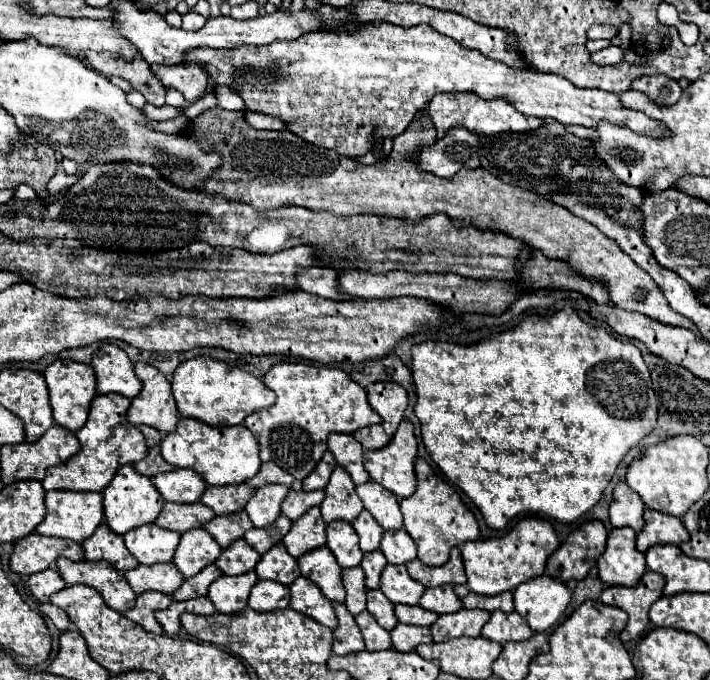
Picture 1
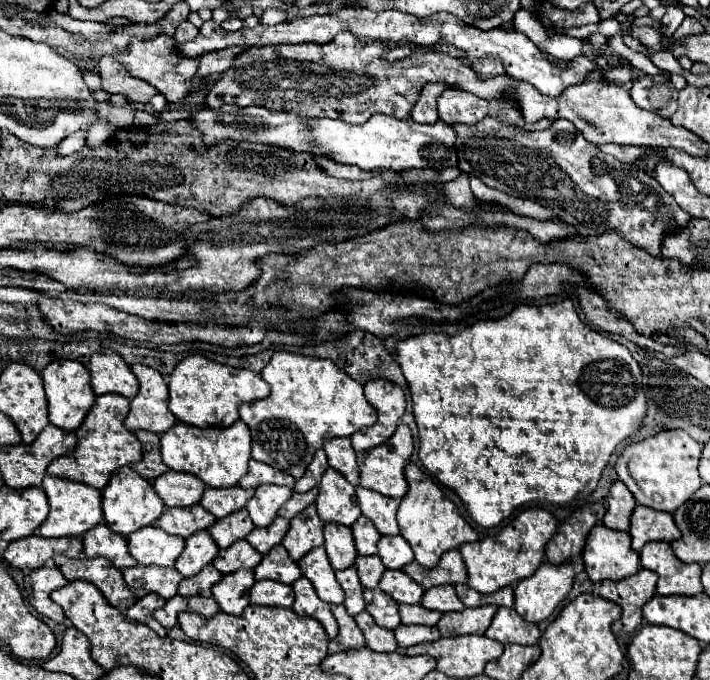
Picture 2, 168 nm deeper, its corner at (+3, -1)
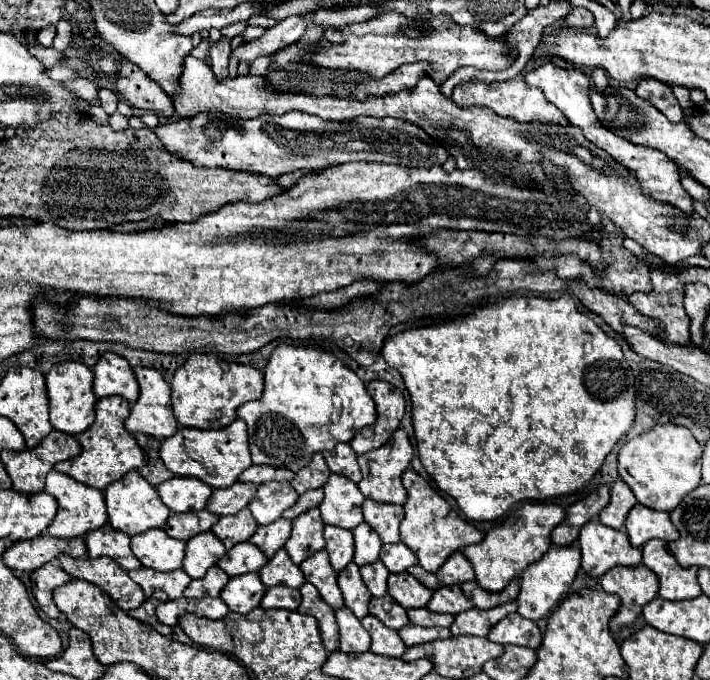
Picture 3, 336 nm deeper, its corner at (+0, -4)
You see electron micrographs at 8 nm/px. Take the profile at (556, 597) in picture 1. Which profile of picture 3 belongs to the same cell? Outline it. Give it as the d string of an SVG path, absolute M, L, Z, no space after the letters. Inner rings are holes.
M551 546L539 562L529 564L521 574L521 592L517 596L519 614L529 620L539 620L549 614L567 594L581 564L581 552L577 546Z

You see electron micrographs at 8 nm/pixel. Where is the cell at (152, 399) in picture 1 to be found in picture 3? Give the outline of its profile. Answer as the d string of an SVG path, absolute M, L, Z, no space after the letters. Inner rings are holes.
M135 368L139 382L139 400L131 406L125 428L135 434L143 432L153 438L169 438L177 432L177 420L171 410L171 388L155 368Z

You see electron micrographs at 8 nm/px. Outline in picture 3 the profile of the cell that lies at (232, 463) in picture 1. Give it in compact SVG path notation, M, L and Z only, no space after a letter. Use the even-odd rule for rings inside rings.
M241 418L219 430L179 428L173 436L161 442L159 456L175 476L193 476L201 482L207 482L211 488L231 486L233 482L237 482L239 474L253 464L247 446L245 422Z

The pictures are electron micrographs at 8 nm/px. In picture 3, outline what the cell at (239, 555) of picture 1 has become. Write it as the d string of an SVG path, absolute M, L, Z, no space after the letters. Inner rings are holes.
M241 542L241 544L233 546L225 554L225 558L221 558L221 562L217 562L217 566L221 570L225 570L229 576L239 576L239 574L261 570L261 566L265 566L265 562L267 562L267 558L265 558L265 554L261 554L261 550L257 546L253 546L251 542Z

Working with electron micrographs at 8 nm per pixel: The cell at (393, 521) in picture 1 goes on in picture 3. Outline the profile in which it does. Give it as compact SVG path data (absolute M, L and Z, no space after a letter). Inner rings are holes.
M365 500L363 516L365 522L379 534L383 542L399 542L399 524L403 520L403 506Z

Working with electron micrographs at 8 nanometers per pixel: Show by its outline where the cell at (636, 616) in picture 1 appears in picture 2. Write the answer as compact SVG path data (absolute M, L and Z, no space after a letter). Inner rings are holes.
M640 569L636 575L622 581L602 581L600 597L614 601L622 607L622 617L612 625L616 637L634 633L642 623L642 607L656 593L658 575L648 569Z

